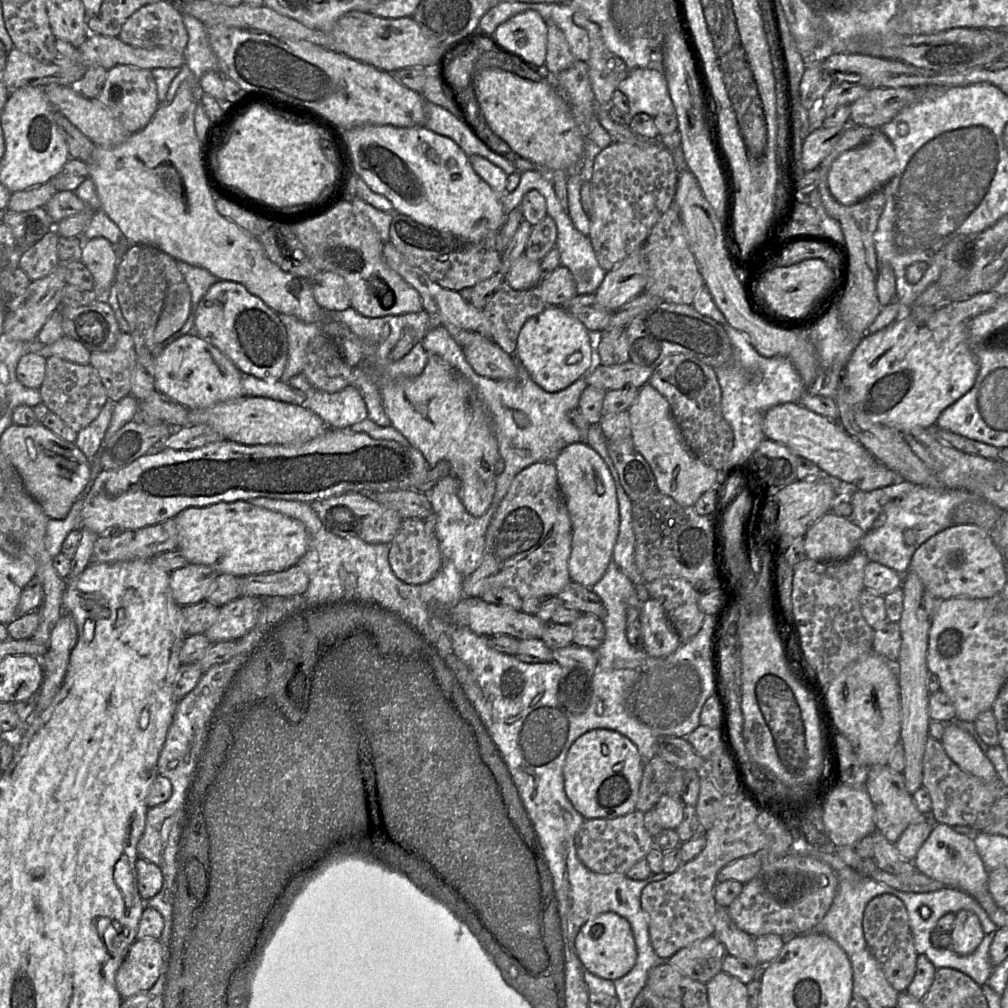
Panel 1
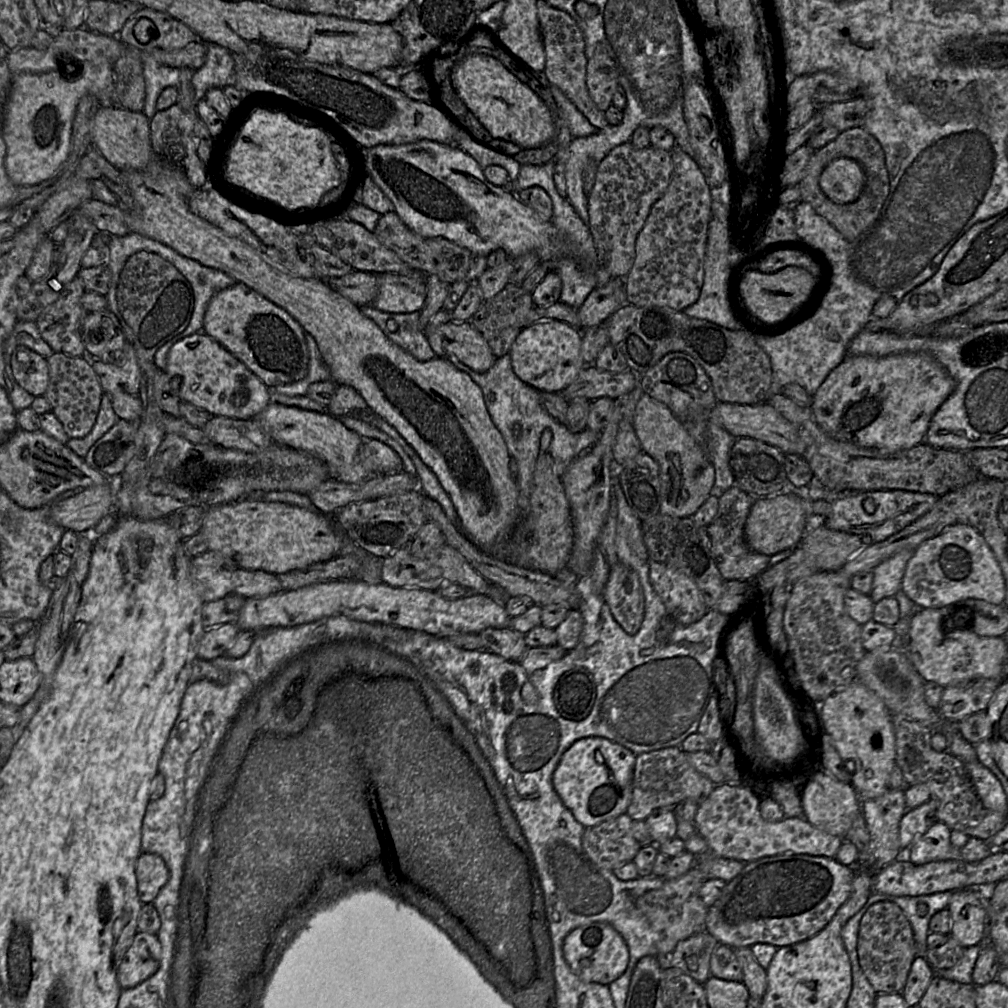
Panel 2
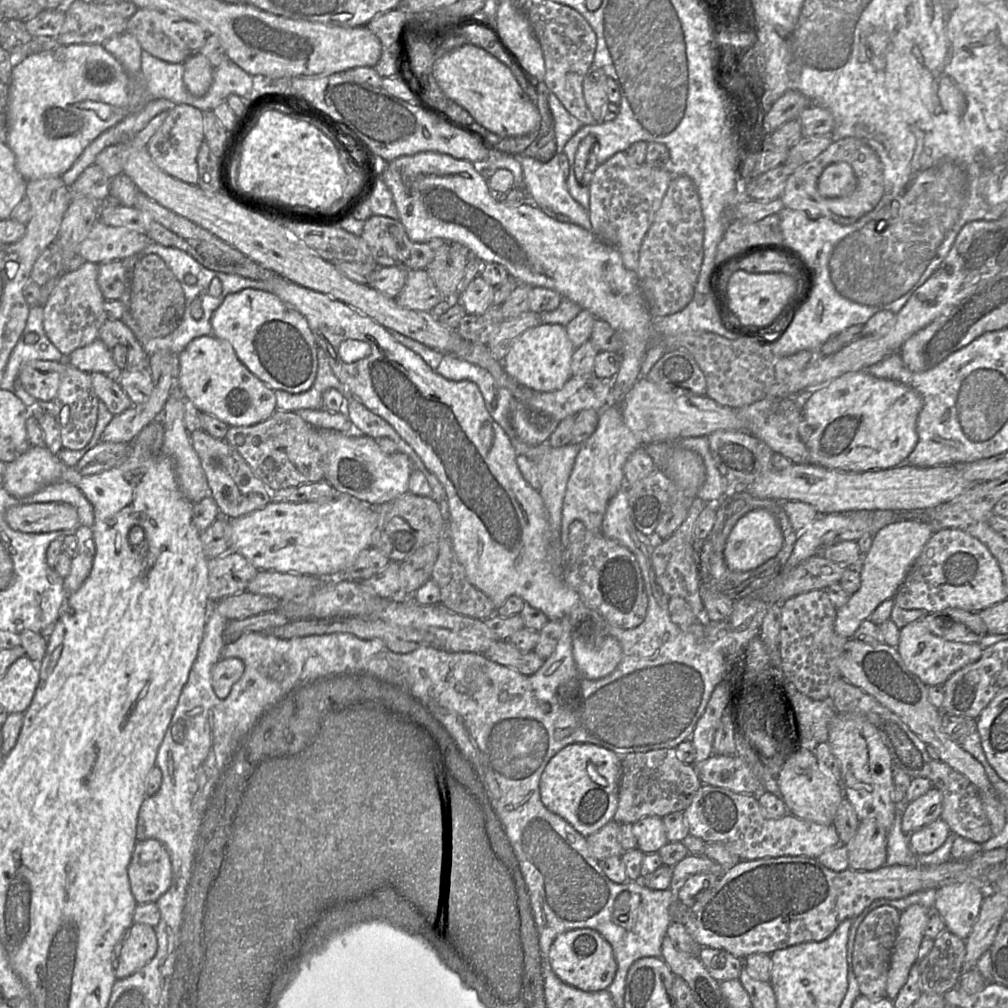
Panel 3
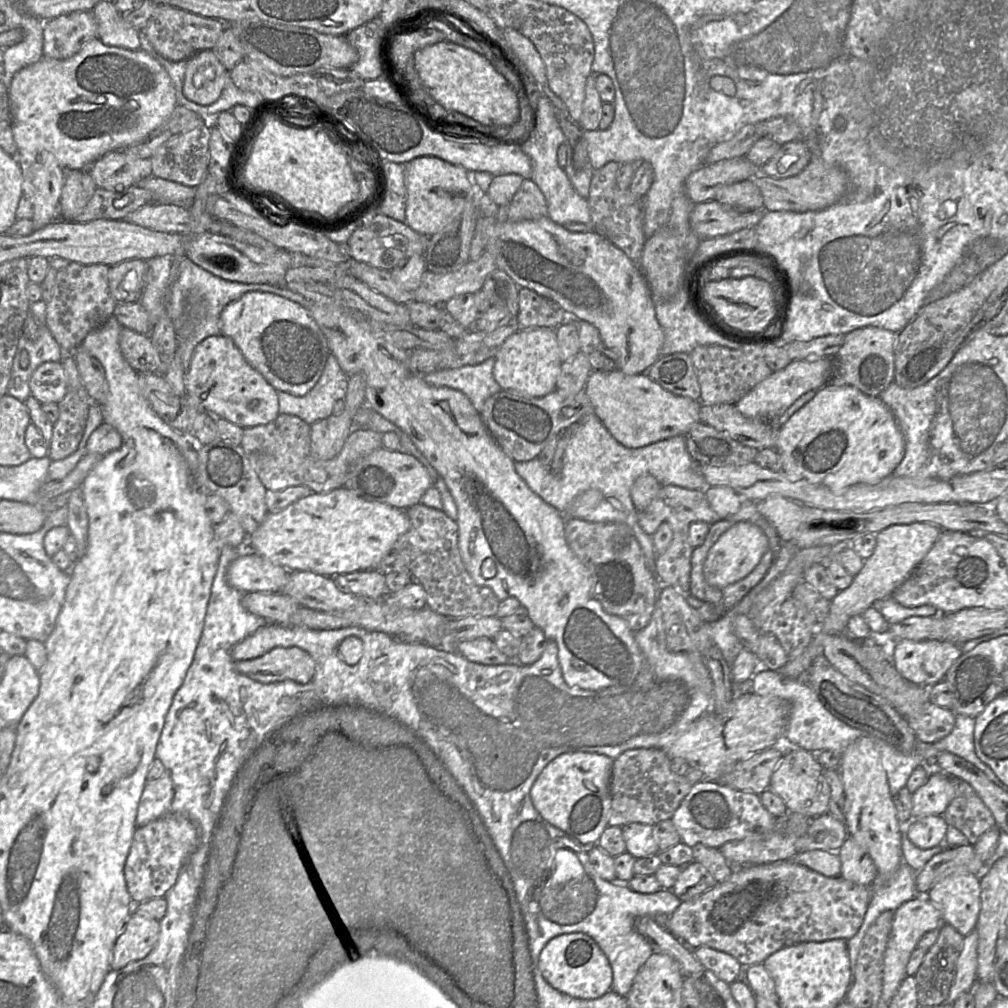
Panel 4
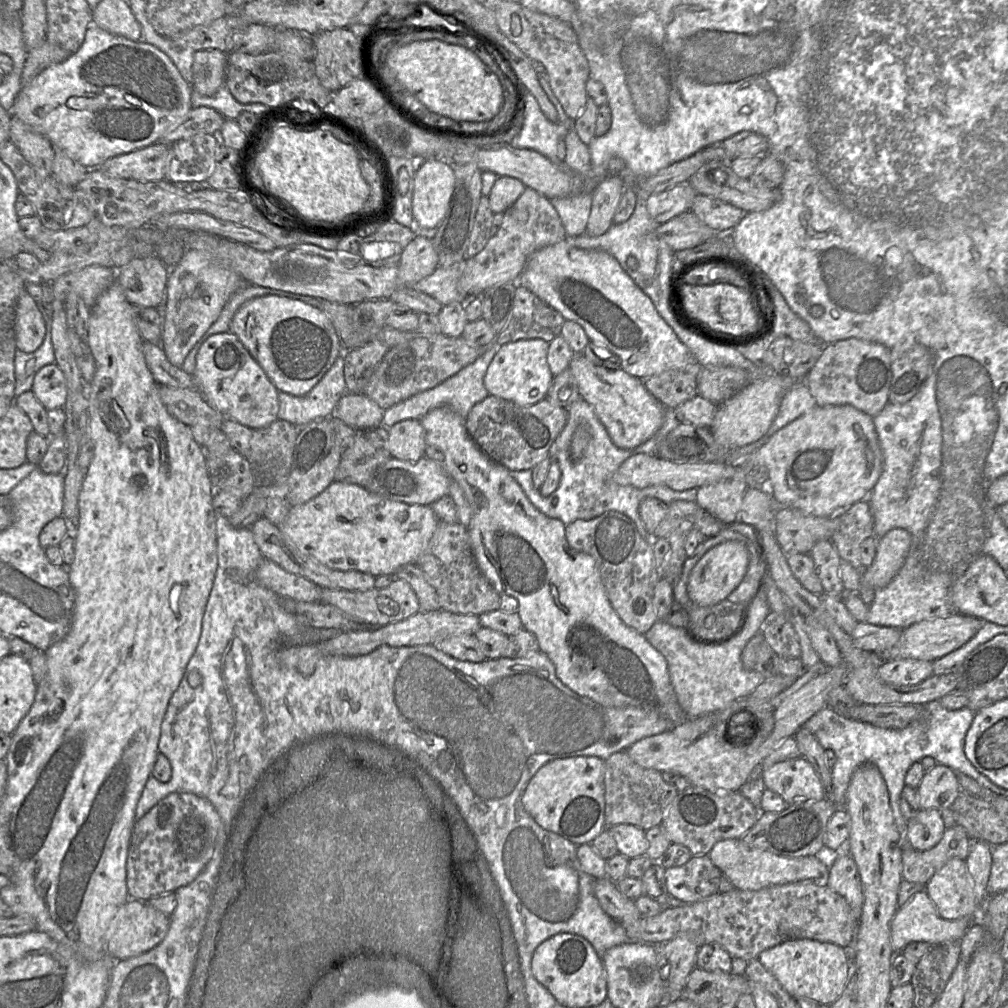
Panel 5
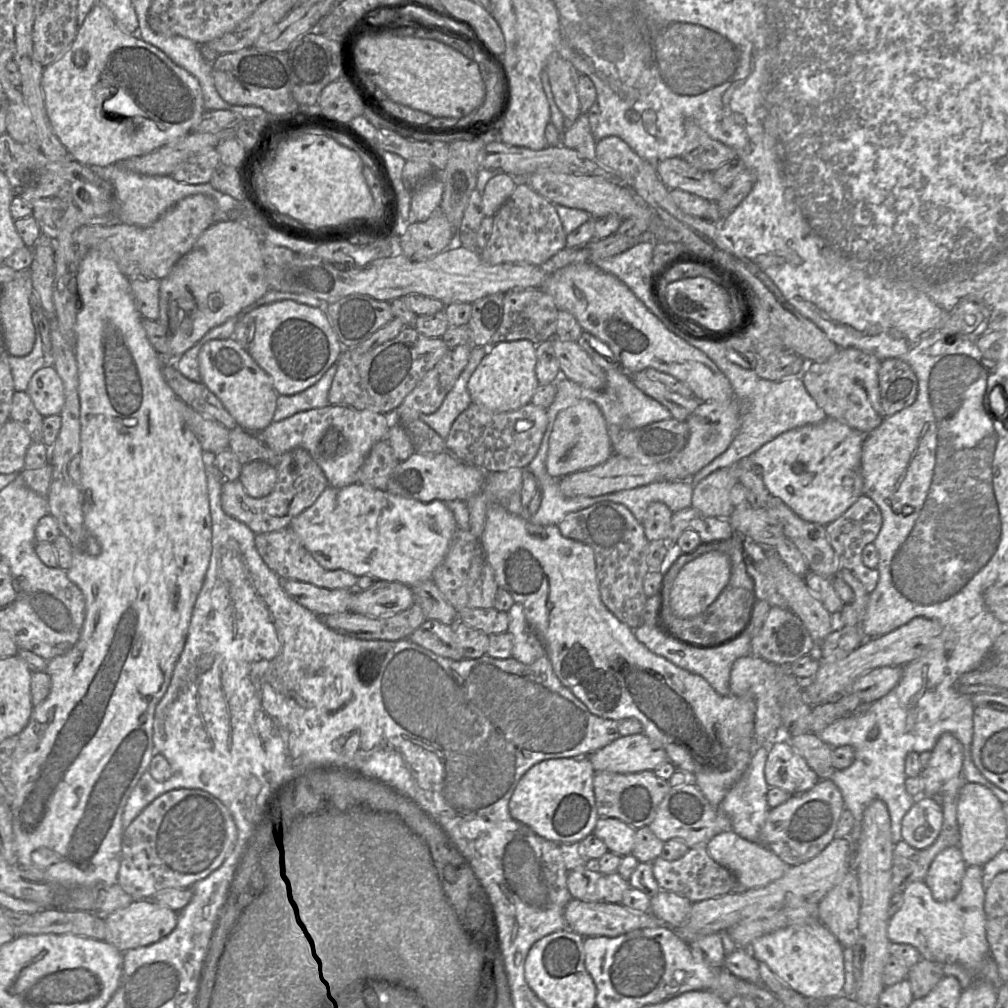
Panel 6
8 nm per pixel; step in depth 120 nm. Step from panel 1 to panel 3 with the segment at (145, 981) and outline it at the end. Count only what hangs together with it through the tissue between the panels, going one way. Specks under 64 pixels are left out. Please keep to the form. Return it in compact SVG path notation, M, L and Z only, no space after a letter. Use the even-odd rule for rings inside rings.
M134 922L123 938L115 963L117 979L126 978L149 963L158 948L155 928Z

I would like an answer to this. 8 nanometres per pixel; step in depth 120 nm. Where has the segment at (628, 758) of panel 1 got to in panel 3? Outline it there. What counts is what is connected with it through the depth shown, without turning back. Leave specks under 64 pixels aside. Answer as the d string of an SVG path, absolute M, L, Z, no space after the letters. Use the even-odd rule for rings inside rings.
M573 743L564 747L549 760L541 775L542 803L588 837L612 820L615 814L621 759L615 752L591 743Z

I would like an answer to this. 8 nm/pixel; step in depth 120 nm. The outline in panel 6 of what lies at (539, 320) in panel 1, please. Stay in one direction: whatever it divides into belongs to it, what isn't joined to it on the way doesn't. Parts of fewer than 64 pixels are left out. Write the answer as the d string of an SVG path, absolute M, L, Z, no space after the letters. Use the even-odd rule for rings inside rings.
M527 339L504 341L489 346L467 384L472 403L492 412L513 411L529 404L540 385L535 371L536 361L536 344Z

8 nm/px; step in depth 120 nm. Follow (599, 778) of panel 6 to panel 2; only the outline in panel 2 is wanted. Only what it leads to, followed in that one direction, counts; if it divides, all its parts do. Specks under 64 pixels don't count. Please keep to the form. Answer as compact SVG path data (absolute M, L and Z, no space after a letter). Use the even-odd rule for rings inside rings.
M680 746L663 748L636 756L632 796L626 814L632 820L645 820L655 809L669 807L685 799L691 799L697 804L702 803L712 792L715 784L697 771L688 761Z

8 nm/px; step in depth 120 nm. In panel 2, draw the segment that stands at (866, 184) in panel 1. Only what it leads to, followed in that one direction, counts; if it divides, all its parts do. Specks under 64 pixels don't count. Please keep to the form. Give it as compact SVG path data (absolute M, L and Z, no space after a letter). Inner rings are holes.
M839 157L830 162L820 176L820 187L833 202L847 204L856 201L865 187L866 175L856 160Z

